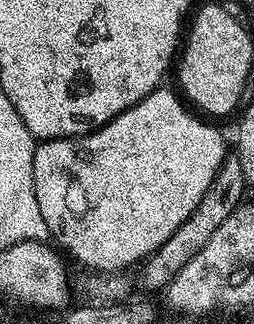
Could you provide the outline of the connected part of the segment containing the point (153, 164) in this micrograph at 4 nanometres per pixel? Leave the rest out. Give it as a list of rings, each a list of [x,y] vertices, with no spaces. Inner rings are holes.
[[[158,88],[151,91],[146,98],[139,100],[139,104],[127,108],[119,116],[115,116],[115,120],[94,130],[92,134],[83,134],[76,138],[46,138],[37,142],[33,179],[35,180],[35,200],[39,204],[39,212],[43,212],[45,230],[53,233],[52,241],[62,251],[70,250],[83,265],[90,266],[93,270],[125,272],[128,266],[135,265],[134,267],[136,267],[138,264],[144,263],[145,259],[154,254],[164,242],[171,240],[171,232],[175,232],[175,228],[179,228],[179,224],[183,224],[183,220],[187,220],[187,216],[191,216],[191,212],[195,212],[195,208],[199,208],[199,202],[203,200],[203,196],[211,188],[211,182],[215,180],[219,168],[225,163],[227,151],[225,151],[224,136],[211,123],[204,122],[204,120],[209,120],[194,113],[176,93],[173,95],[171,91],[165,89]]]

